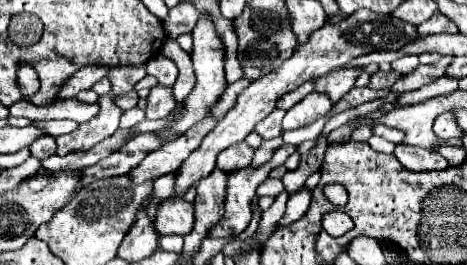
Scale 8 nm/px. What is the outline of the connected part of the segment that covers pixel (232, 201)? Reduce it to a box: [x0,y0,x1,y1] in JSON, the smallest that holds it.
[210,144,294,237]

